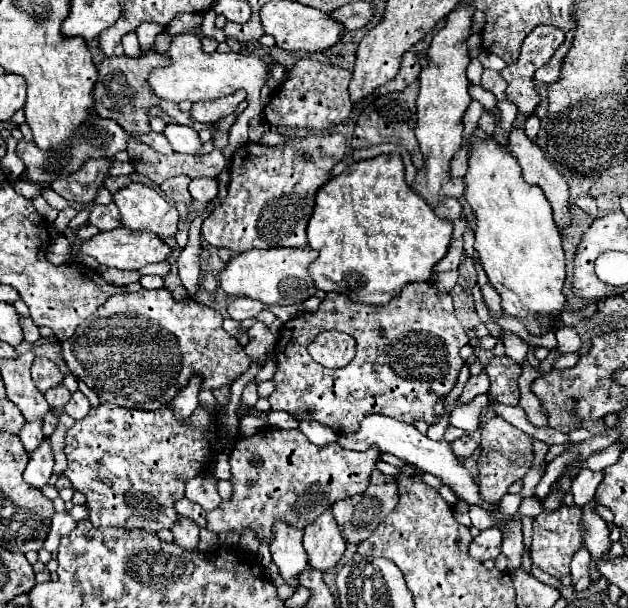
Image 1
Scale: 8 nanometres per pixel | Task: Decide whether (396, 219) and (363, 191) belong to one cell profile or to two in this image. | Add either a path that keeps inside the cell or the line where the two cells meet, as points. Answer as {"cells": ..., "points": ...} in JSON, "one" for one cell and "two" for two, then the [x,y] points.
{"cells":"one","points":[[382,203]]}

